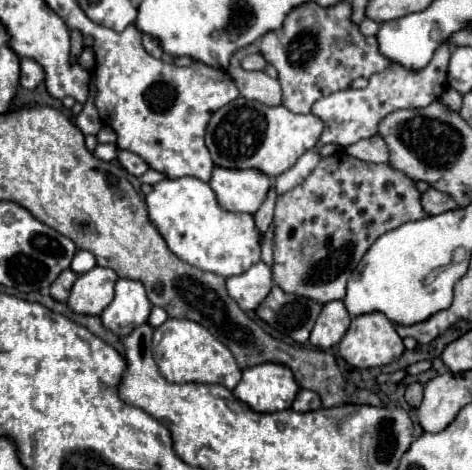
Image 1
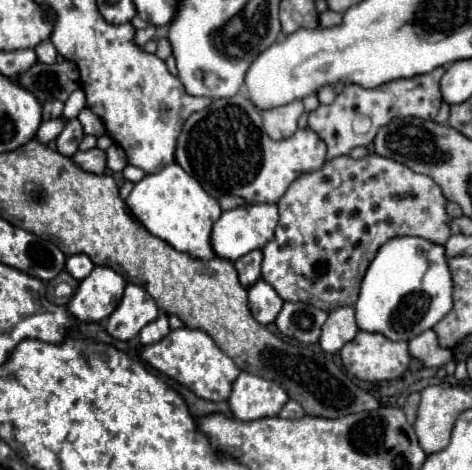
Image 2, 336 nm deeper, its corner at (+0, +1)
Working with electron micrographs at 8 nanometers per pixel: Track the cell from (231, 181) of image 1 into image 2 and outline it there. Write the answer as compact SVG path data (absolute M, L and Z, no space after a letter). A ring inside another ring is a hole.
M247 205L247 207L235 207L231 211L223 211L213 225L211 247L217 257L233 263L239 257L247 255L249 251L263 249L275 237L277 223L279 223L277 205Z

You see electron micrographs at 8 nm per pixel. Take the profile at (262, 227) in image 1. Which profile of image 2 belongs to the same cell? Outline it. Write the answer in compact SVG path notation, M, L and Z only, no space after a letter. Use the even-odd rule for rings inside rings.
M261 251L247 253L247 257L241 257L239 261L235 261L235 269L239 273L239 281L243 287L251 287L261 279L261 261L263 261Z

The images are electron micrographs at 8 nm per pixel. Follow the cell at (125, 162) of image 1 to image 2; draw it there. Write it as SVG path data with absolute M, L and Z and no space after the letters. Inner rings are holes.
M89 149L89 151L77 151L73 157L71 157L71 161L79 167L79 169L83 169L83 171L87 171L87 173L105 173L105 169L107 169L107 161L105 161L105 151L101 151L101 149Z

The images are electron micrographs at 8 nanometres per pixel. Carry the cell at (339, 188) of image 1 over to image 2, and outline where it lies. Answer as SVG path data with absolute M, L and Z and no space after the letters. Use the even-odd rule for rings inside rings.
M369 155L363 159L335 157L325 163L319 173L307 173L287 189L279 199L279 225L275 239L263 247L263 279L273 285L283 301L307 303L315 307L343 307L355 305L361 281L379 247L393 237L423 237L431 243L443 245L451 231L451 217L445 211L447 199L439 185L427 177L411 171L407 165L387 157Z

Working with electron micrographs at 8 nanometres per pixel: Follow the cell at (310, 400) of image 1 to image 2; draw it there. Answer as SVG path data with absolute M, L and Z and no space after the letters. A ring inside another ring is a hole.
M289 399L285 403L285 407L281 409L281 413L279 413L279 417L283 417L283 419L301 419L303 415L305 415L303 407L297 401L293 401L293 399Z

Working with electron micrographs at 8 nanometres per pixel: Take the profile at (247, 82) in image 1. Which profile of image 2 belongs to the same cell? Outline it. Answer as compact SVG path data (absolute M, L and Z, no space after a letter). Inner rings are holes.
M293 101L291 105L283 105L279 109L269 109L263 111L263 127L267 131L267 135L275 141L287 139L297 131L297 121L303 113L303 103L301 101Z

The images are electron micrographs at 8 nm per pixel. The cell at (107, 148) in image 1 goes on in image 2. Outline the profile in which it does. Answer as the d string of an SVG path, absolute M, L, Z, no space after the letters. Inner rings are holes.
M63 117L51 119L51 121L43 121L41 127L39 127L39 131L37 131L37 141L39 141L39 143L41 143L41 139L43 139L43 141L53 141L53 139L61 133L61 129L65 127L63 123L65 123Z

